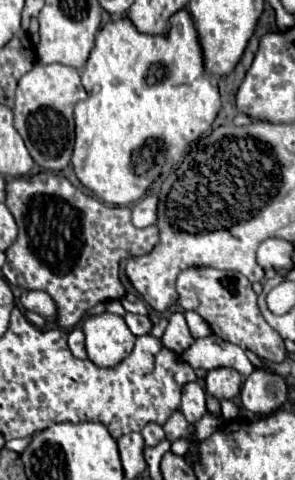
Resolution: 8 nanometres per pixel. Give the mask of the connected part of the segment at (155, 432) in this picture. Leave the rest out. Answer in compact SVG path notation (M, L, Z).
M146 424L140 434L148 446L156 446L160 440L164 440L164 430L158 424Z

